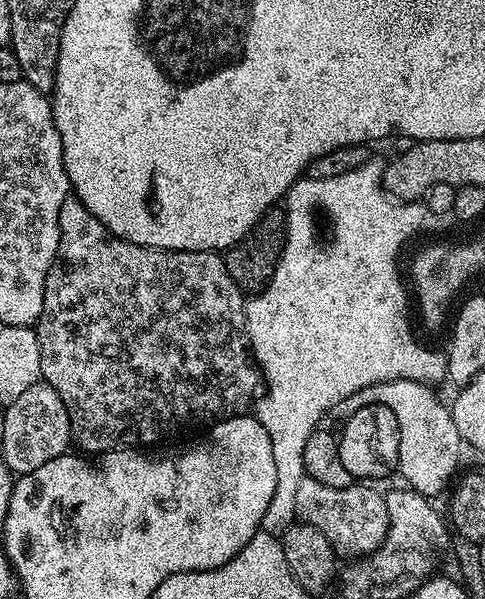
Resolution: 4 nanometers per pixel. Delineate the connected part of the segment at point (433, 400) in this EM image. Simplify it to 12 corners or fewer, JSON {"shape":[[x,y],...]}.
{"shape":[[405,378],[359,389],[331,409],[390,408],[397,466],[411,489],[434,498],[464,445],[451,409]]}

